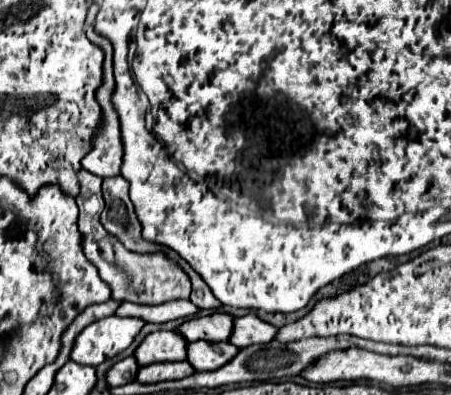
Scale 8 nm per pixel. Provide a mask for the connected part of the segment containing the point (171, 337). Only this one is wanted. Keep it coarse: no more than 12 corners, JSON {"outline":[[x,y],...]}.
{"outline":[[152,332],[136,350],[140,366],[186,360],[178,332]]}

